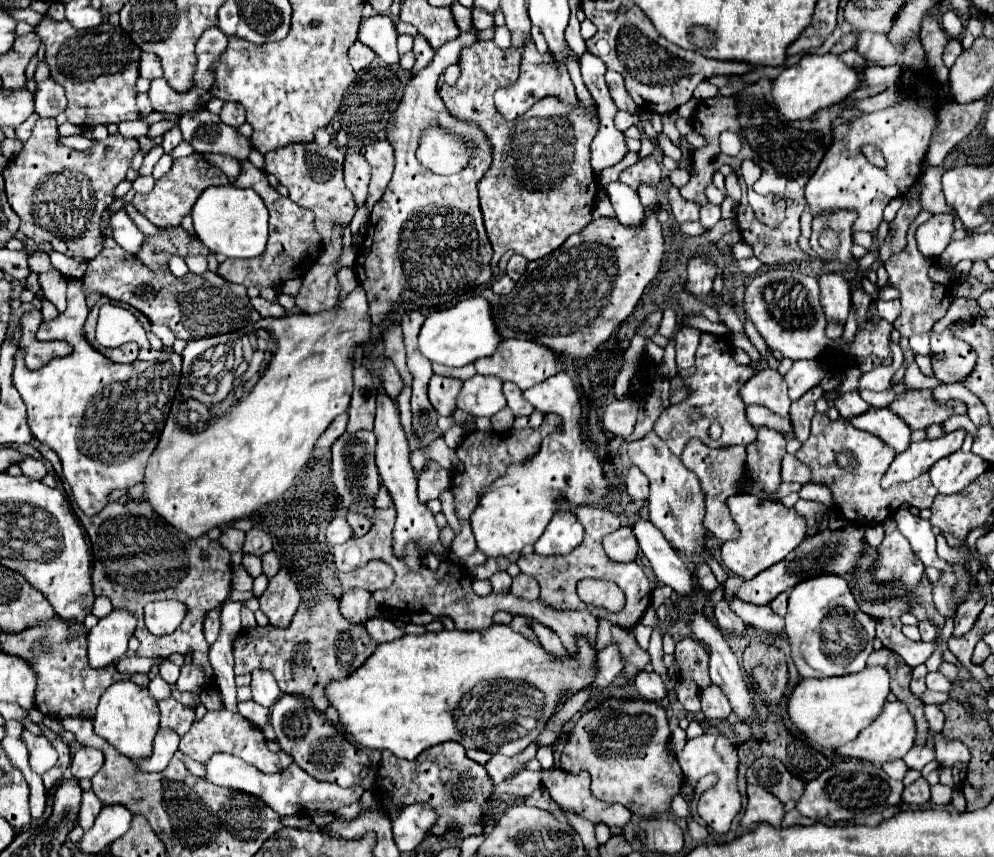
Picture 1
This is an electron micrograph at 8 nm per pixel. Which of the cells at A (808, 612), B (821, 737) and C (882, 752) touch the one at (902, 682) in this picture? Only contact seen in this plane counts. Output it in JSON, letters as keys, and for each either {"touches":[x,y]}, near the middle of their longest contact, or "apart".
{"A":{"touches":[868,658]},"B":{"touches":[886,671]},"C":{"touches":[912,717]}}

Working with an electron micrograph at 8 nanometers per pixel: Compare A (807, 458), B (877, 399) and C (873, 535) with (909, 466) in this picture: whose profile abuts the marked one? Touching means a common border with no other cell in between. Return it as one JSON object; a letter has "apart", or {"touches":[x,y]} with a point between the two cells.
{"A":{"touches":[884,474]},"B":"apart","C":"apart"}

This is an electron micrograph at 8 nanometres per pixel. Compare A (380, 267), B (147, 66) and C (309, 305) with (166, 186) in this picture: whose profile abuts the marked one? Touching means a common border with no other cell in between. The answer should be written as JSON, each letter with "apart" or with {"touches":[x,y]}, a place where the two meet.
{"A":"apart","B":"apart","C":"apart"}

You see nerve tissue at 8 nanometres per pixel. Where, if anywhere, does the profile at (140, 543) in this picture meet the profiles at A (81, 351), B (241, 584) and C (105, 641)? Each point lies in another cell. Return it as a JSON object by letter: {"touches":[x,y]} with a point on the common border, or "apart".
{"A":{"touches":[93,515]},"B":{"touches":[231,577]},"C":{"touches":[132,615]}}

